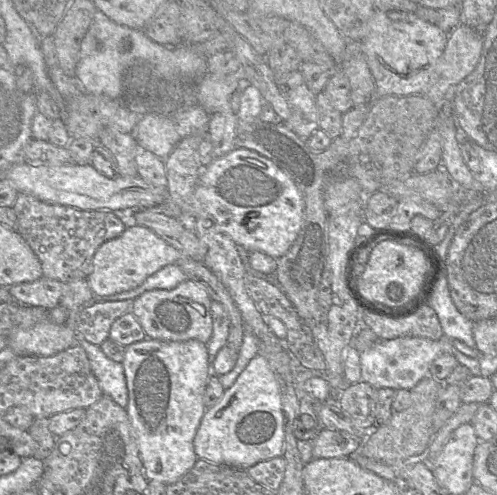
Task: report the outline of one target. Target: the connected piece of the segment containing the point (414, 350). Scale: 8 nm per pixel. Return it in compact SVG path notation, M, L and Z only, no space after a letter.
M445 336L438 340L422 337L400 337L391 340L378 339L370 349L360 354L361 381L376 389L411 390L422 379L429 376L432 362L443 354L453 355L461 365L470 370L472 376L481 376L478 359L462 354Z

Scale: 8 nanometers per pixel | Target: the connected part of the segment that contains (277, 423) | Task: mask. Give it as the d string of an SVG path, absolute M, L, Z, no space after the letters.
M256 355L221 399L205 411L193 441L195 454L213 464L247 470L258 462L283 456L285 422L275 374L268 361Z

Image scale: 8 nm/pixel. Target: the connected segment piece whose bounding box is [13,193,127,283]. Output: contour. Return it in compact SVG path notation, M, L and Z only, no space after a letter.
M19 193L13 205L16 213L16 232L31 247L40 260L42 276L68 283L78 279L87 279L92 272L93 258L97 250L106 242L119 237L127 226L121 218L112 211L84 211L69 206L46 203L30 194Z

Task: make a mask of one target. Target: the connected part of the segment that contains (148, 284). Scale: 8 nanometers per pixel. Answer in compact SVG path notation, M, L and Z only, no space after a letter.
M170 264L161 268L155 274L149 276L141 285L132 290L110 296L99 297L94 295L90 303L99 302L99 301L106 302L106 301L134 300L135 298L139 297L146 291L158 290L158 289L171 290L186 280L187 276L179 267L179 265Z

